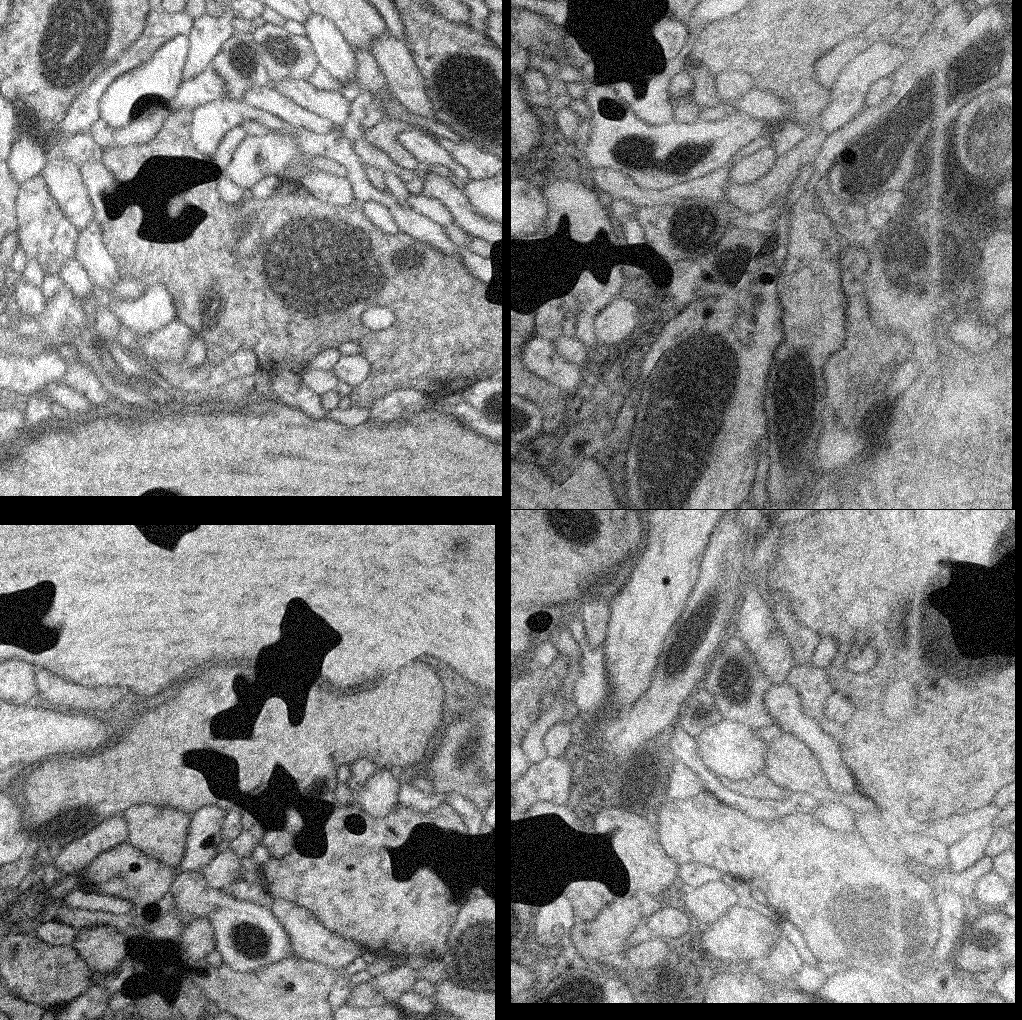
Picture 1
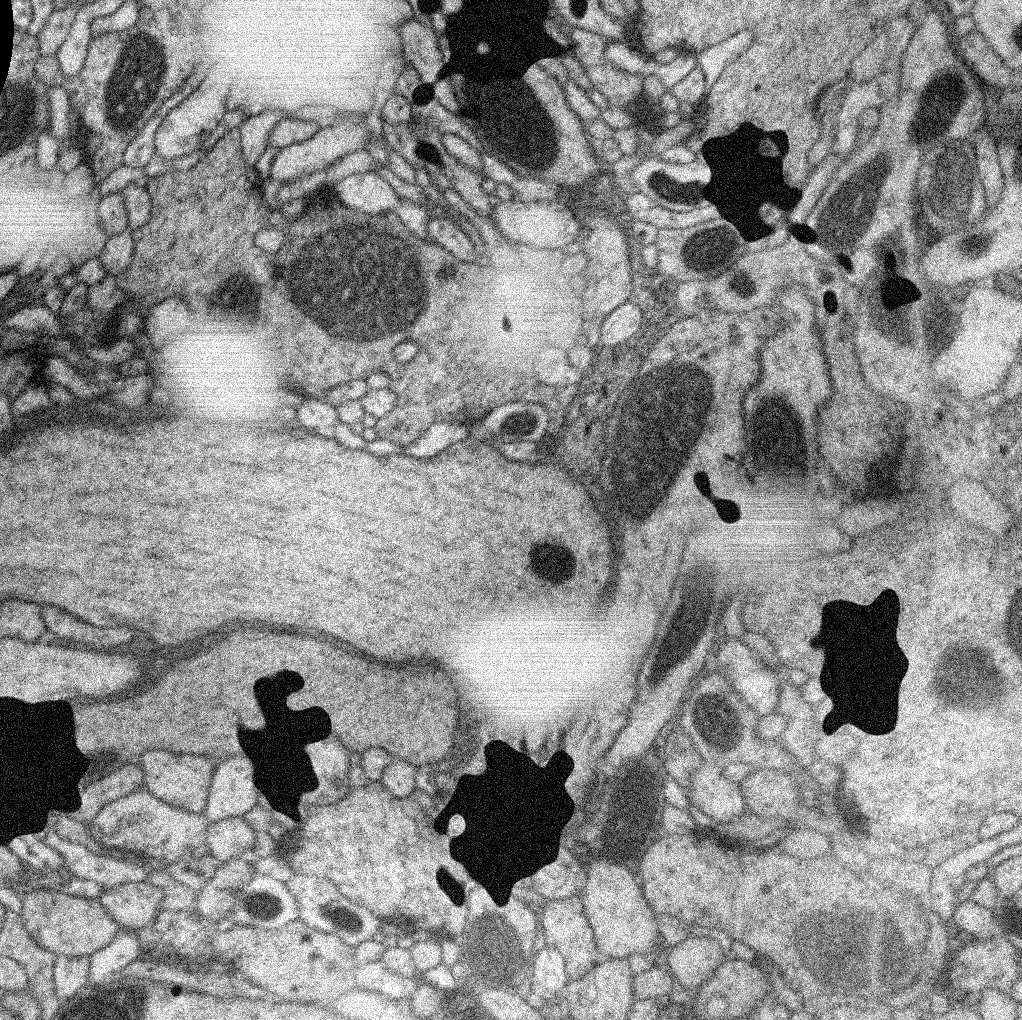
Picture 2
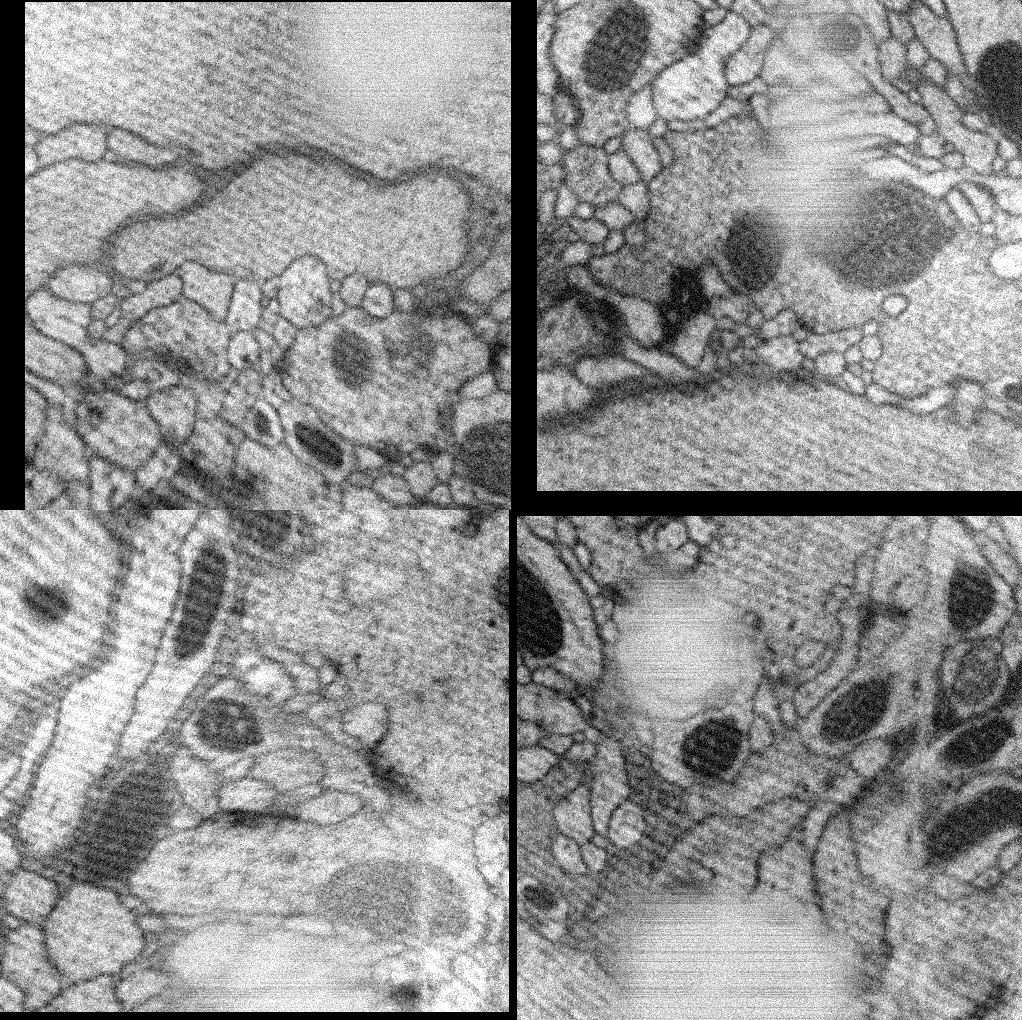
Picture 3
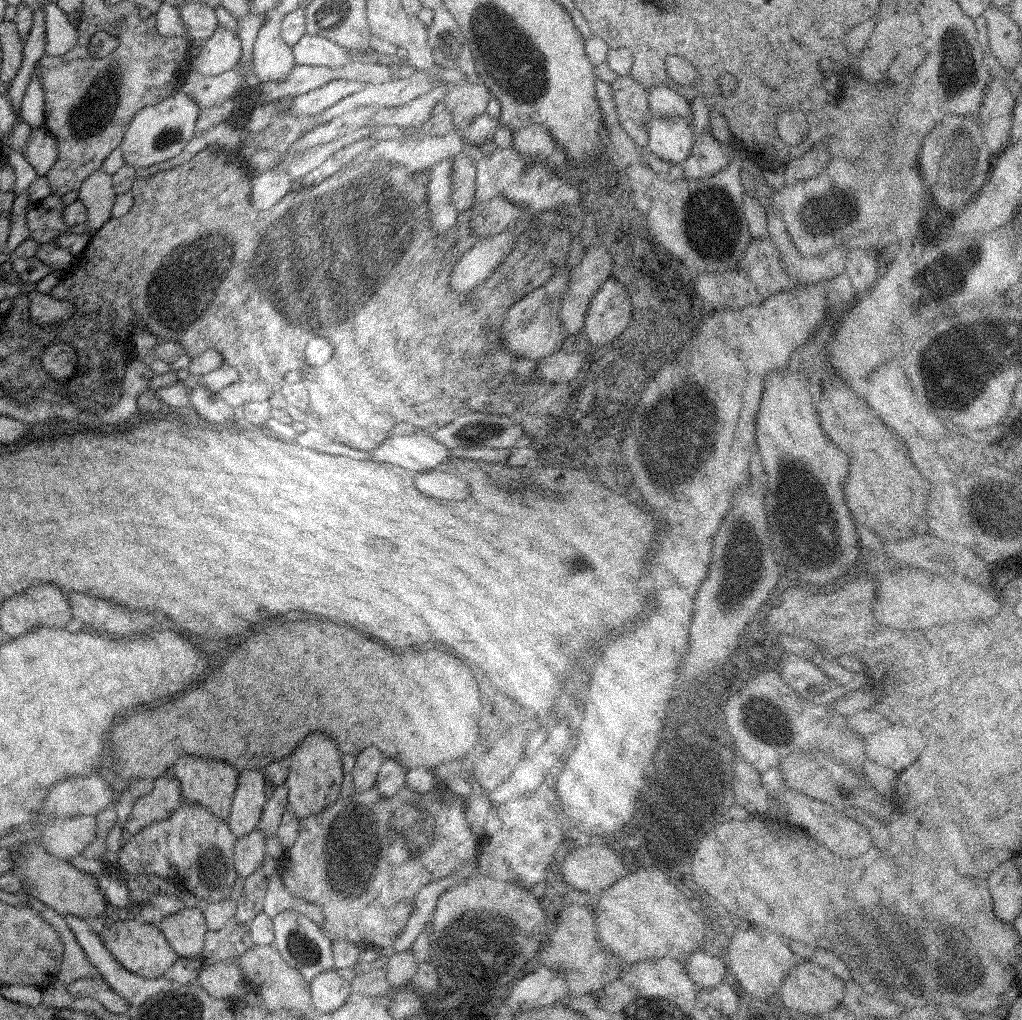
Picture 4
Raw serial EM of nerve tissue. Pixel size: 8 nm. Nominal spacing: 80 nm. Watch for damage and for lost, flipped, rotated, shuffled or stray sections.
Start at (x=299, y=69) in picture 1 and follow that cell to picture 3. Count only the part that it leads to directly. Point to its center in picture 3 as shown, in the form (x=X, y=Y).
(x=849, y=38)

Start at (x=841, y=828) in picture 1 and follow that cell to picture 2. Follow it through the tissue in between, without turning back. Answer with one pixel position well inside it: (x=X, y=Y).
(x=805, y=844)

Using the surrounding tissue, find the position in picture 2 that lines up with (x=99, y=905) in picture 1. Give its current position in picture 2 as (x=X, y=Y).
(x=120, y=855)

